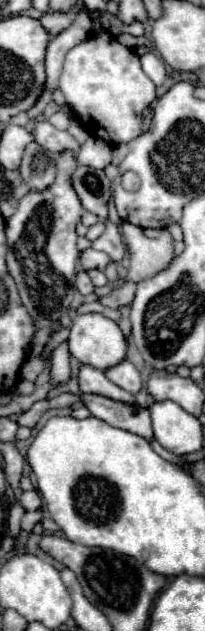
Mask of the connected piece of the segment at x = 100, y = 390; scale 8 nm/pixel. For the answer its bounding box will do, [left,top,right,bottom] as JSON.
[79,365,135,405]

